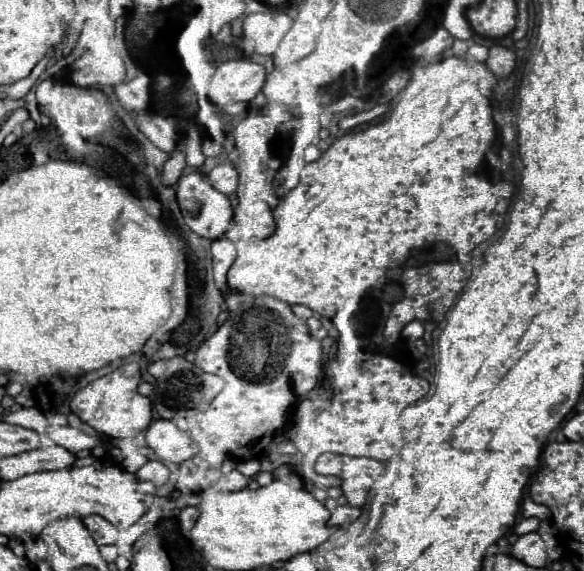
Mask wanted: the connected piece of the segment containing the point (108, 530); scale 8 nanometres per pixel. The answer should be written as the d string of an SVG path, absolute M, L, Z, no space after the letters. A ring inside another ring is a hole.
M90 514L84 518L86 528L90 528L92 538L98 546L102 544L116 544L116 536L118 536L118 528L114 524L110 524L108 520L104 520L98 514Z

